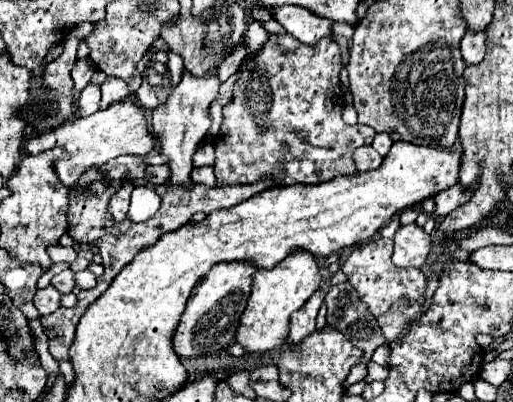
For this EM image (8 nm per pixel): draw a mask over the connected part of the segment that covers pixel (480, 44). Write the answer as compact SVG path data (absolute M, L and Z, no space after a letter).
M467 31L461 39L461 55L467 65L477 65L485 57L485 33L471 33Z

